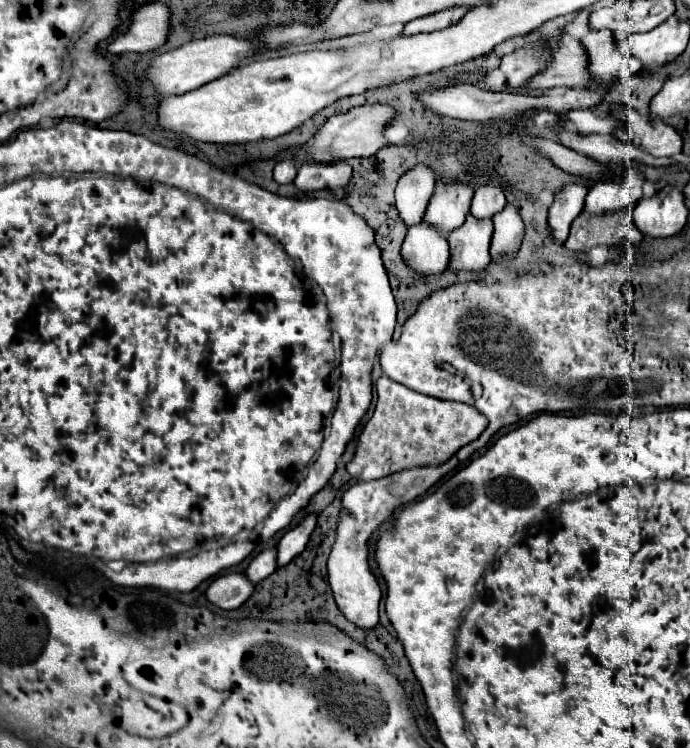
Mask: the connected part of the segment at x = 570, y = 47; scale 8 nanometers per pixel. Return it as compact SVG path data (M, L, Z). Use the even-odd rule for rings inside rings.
M565 34L563 44L555 48L555 64L551 64L551 68L547 68L547 72L541 72L535 80L529 80L527 86L541 90L557 86L583 88L591 82L595 82L595 78L589 72L587 50L575 36Z

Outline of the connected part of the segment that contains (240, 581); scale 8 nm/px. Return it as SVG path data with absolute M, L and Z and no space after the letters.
M229 572L213 580L207 588L207 598L223 610L233 610L239 608L253 594L253 590L255 586L243 572Z

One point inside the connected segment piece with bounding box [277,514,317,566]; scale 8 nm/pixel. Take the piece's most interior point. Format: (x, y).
(293, 543)

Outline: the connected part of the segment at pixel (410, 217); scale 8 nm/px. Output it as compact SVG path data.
M415 166L399 178L395 198L399 216L407 226L419 224L425 216L427 200L433 194L435 172L429 166Z

